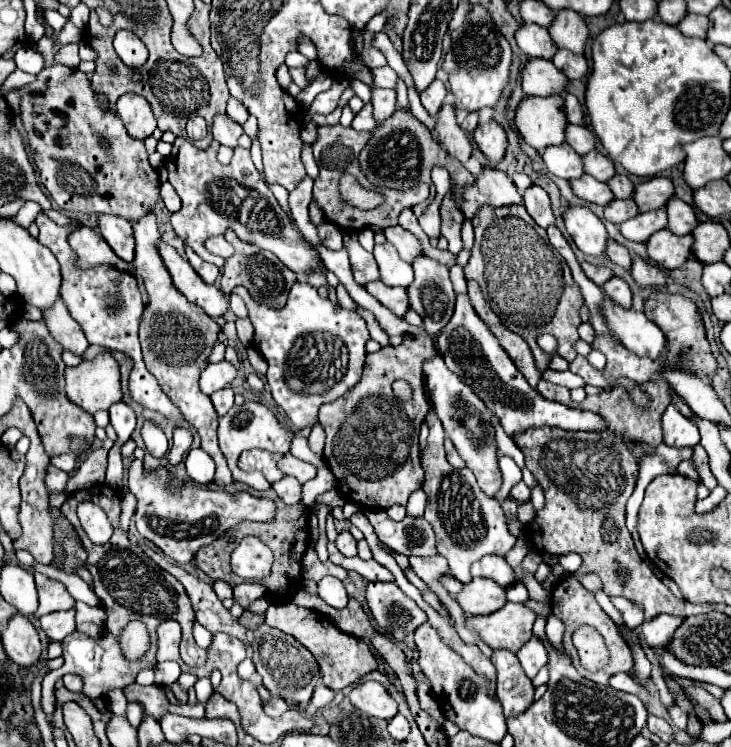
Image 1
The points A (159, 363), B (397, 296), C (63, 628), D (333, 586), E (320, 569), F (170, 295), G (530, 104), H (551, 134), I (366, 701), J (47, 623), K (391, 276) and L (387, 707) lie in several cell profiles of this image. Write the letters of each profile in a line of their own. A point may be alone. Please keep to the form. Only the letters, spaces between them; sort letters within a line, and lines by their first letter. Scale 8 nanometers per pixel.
A F
B
C J
D
E
G H
I L
K

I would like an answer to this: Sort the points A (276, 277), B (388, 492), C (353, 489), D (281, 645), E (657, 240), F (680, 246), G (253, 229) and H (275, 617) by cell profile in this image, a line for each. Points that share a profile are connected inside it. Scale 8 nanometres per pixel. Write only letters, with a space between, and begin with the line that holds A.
A
B C
D
E F
G
H

